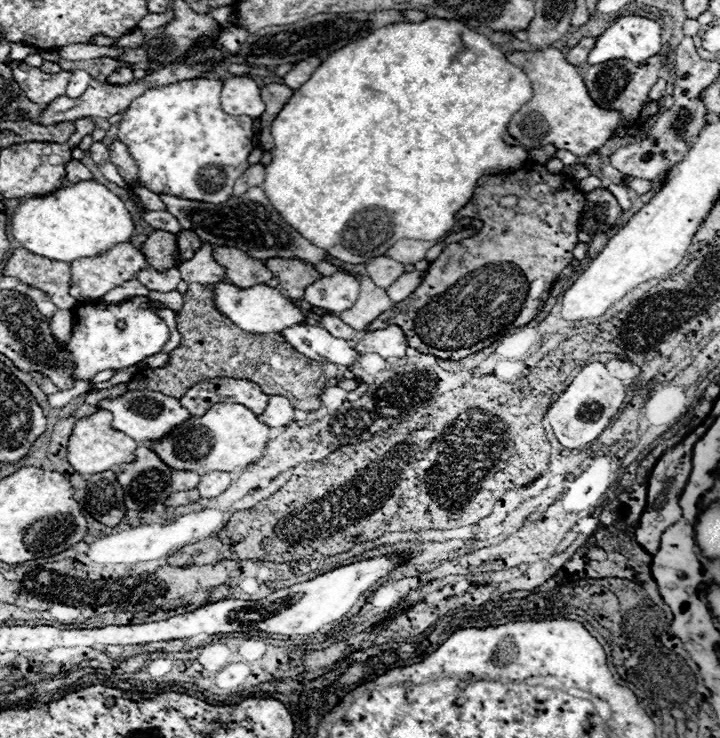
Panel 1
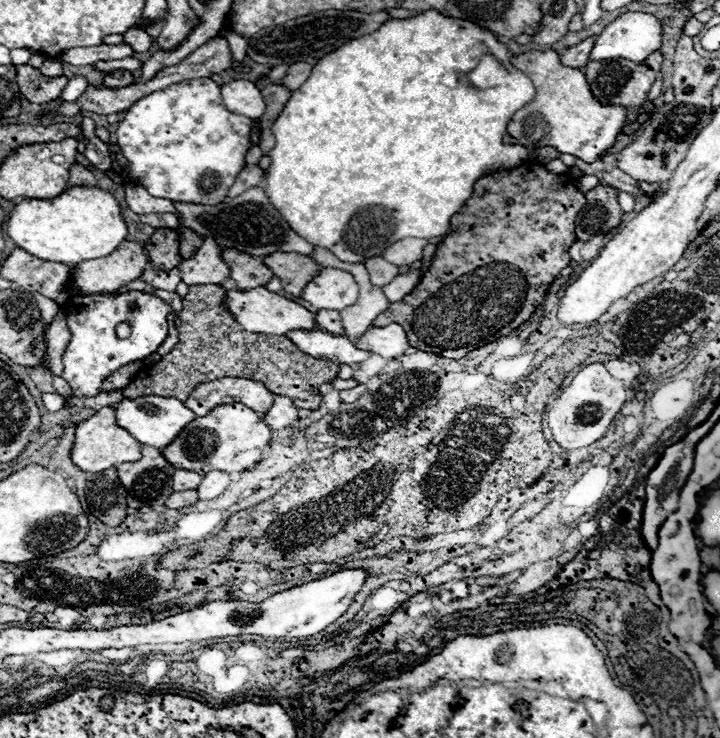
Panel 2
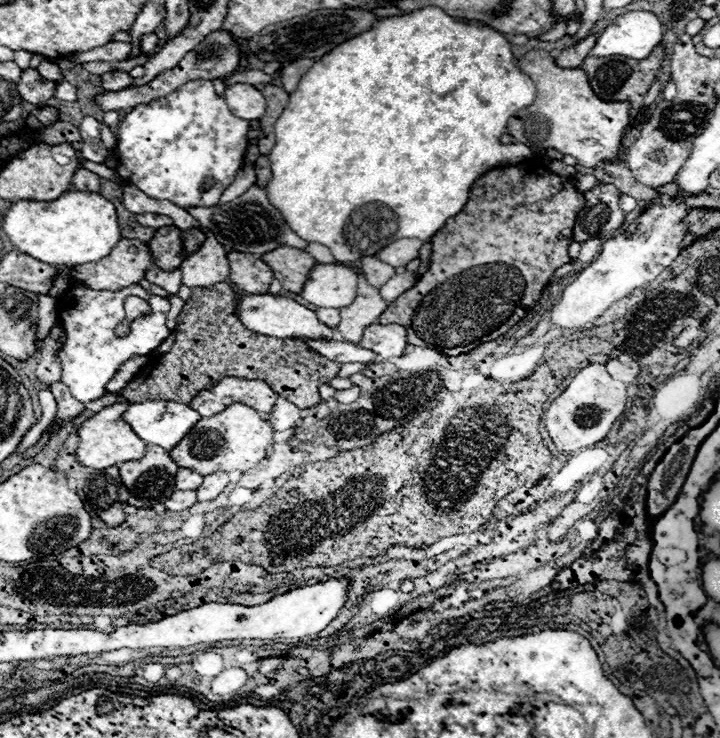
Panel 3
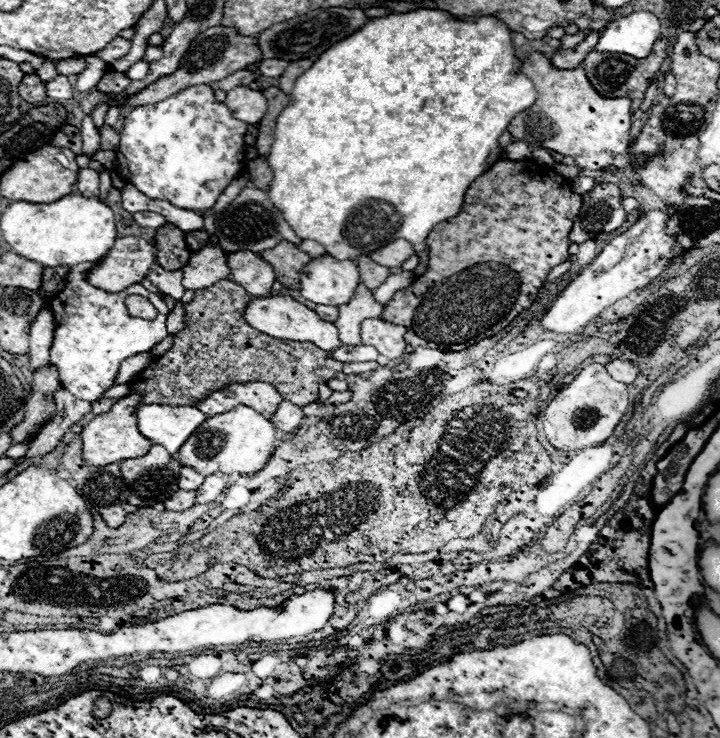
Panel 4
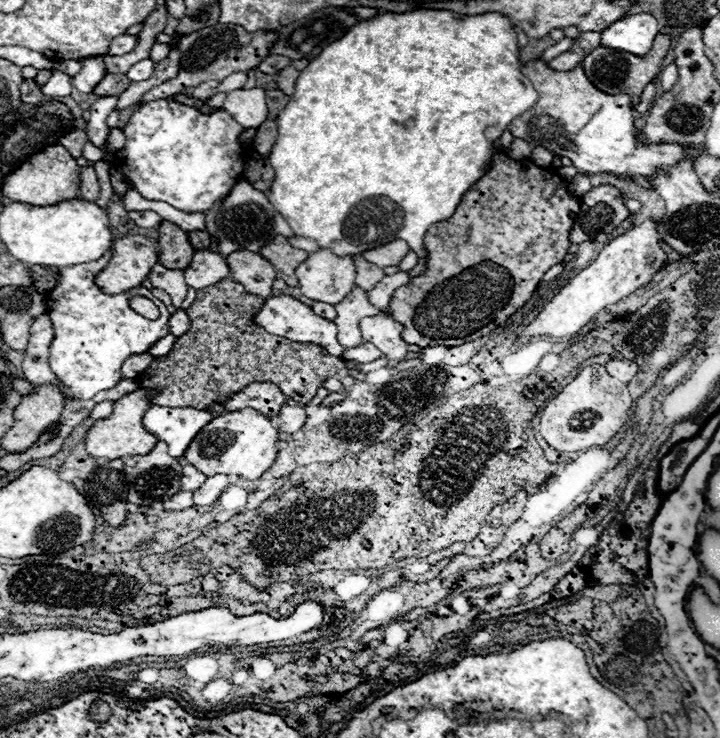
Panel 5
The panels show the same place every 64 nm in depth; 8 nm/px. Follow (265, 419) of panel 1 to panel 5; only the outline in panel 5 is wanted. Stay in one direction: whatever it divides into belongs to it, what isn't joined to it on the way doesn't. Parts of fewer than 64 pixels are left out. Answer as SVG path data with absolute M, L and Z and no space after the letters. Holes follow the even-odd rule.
M284 404L284 408L280 408L278 416L276 416L276 428L282 434L294 434L298 432L304 422L306 422L306 412L302 406L292 406L292 404Z

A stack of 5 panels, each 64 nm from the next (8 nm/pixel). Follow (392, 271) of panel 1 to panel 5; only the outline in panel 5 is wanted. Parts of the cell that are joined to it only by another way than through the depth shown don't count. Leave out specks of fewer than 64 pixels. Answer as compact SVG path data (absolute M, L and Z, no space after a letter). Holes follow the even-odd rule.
M354 256L354 262L356 262L356 284L364 290L372 290L386 276L380 266L370 264L362 256Z

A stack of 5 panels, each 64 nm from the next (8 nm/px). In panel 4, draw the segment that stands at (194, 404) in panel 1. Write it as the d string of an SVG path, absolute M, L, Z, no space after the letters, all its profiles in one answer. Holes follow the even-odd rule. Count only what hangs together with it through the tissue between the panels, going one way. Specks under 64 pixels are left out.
M244 382L244 384L230 384L224 390L216 390L208 394L204 400L196 404L196 408L206 416L216 416L232 410L238 404L244 404L260 412L264 418L270 418L276 412L276 404L280 402L282 402L282 396L276 392L272 384Z

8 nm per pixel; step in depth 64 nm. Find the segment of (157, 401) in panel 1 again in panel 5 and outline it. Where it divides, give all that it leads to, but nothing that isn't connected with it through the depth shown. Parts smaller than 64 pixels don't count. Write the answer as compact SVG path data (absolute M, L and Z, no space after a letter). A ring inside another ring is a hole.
M150 406L144 416L144 428L154 434L158 440L168 444L168 454L172 458L182 458L184 450L192 438L212 420L214 416L196 408L168 408L168 406Z

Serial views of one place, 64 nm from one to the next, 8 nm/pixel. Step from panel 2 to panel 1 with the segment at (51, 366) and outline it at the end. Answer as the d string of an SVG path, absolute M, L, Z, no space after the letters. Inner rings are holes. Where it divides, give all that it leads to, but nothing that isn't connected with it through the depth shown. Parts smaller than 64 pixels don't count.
M58 310L56 316L52 316L52 320L50 320L50 328L60 344L68 344L70 336L72 336L72 312Z

